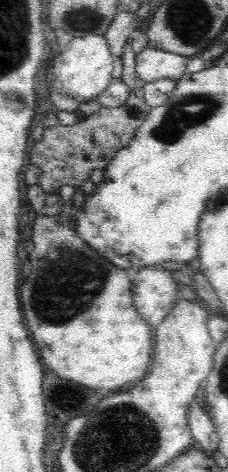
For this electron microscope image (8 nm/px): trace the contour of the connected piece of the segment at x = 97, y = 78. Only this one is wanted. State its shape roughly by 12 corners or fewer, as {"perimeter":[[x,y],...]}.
{"perimeter":[[73,37],[53,58],[66,94],[96,99],[112,80],[105,37]]}

